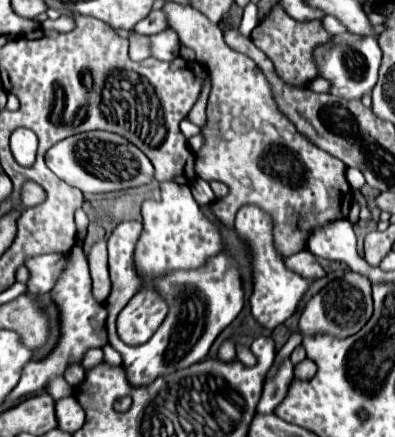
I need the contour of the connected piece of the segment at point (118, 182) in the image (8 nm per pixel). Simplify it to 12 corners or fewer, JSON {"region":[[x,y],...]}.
{"region":[[107,131],[67,137],[47,167],[83,193],[153,181],[135,145]]}

